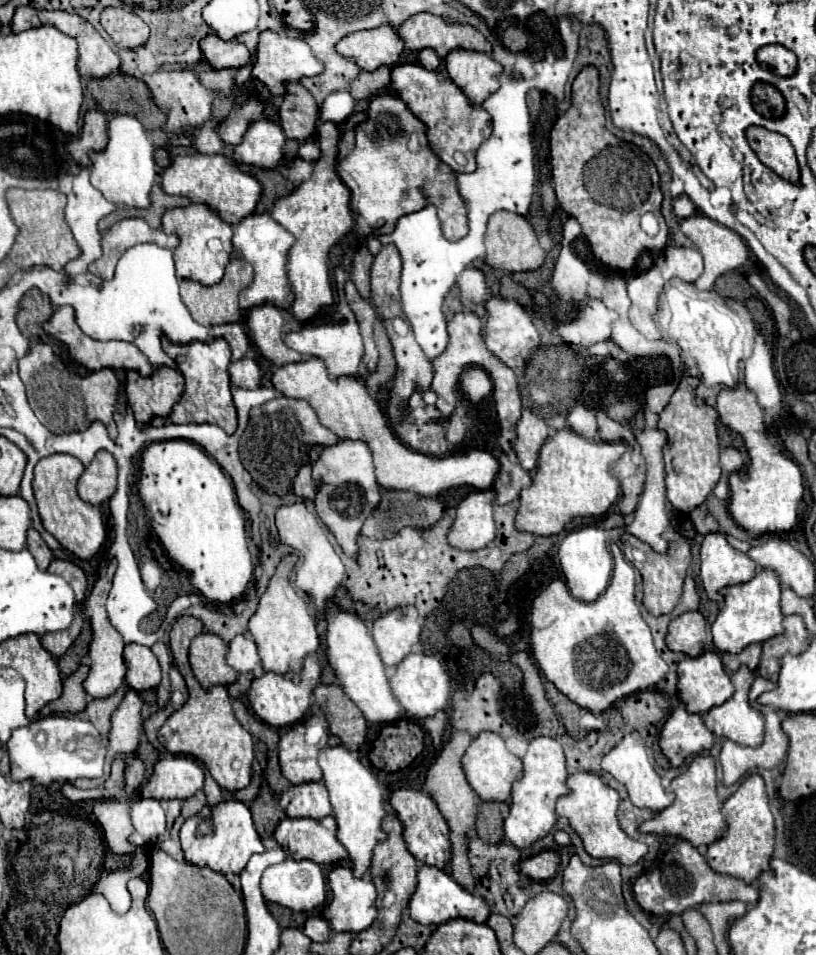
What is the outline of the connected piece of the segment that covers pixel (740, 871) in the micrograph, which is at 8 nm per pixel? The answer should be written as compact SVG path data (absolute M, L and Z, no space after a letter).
M760 774L748 776L740 784L740 788L724 802L722 812L726 816L728 830L720 840L708 846L708 852L706 852L708 864L718 874L728 874L728 876L744 880L746 884L752 884L760 876L760 872L770 866L774 844L776 844L774 816L768 806L768 796L766 796L762 776Z

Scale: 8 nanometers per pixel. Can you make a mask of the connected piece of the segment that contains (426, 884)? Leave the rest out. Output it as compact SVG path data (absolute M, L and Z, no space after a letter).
M422 866L418 872L418 886L416 892L410 898L410 916L420 922L420 924L428 924L428 926L438 926L442 922L448 922L452 918L468 918L472 922L484 924L488 920L488 916L492 914L490 904L482 898L482 896L474 896L472 892L464 890L460 884L456 884L444 870L432 868L432 866Z

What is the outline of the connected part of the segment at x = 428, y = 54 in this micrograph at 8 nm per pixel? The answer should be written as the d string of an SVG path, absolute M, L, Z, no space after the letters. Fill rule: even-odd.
M426 48L426 50L422 50L420 54L418 54L418 60L420 60L420 64L426 68L426 70L436 70L438 66L440 66L440 58L434 54L434 50L430 50L430 48Z

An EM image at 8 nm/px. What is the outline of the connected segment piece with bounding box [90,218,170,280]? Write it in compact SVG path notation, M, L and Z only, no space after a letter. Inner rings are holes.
M126 218L122 222L116 222L102 236L104 254L90 266L90 272L94 272L96 276L104 280L110 280L114 276L114 268L120 256L130 246L140 244L140 242L154 242L158 246L170 246L170 238L162 230L150 228L142 218Z

